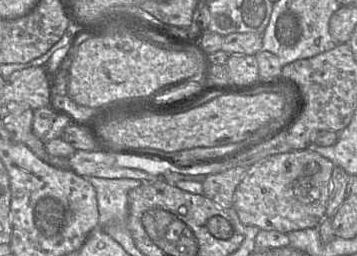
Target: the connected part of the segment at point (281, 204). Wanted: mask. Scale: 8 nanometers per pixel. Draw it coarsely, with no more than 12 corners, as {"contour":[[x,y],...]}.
{"contour":[[311,148],[247,169],[240,221],[288,234],[325,216],[334,164]]}

